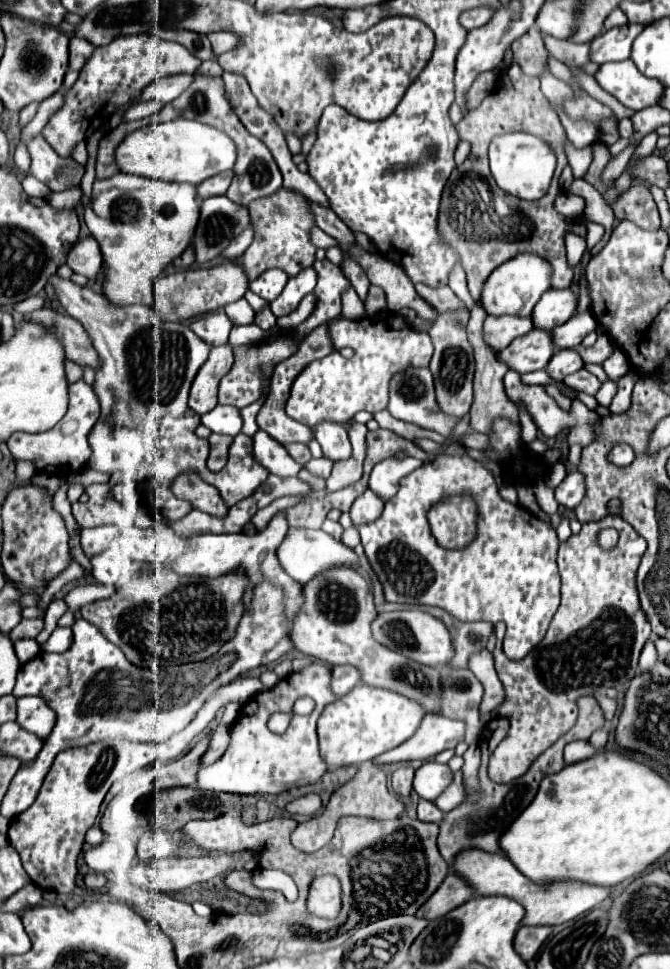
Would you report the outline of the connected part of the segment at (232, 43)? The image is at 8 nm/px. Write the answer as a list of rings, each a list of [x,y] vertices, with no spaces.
[[[212,32],[207,35],[209,41],[211,41],[211,47],[215,51],[215,55],[221,55],[225,51],[231,51],[235,49],[240,42],[240,38],[230,32]]]

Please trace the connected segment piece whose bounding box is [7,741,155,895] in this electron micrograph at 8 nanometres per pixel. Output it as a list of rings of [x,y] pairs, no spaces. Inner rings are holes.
[[[101,741],[87,747],[75,747],[57,755],[37,801],[17,815],[9,827],[11,845],[21,855],[31,881],[43,891],[73,895],[77,879],[77,857],[85,845],[85,833],[93,827],[99,807],[115,779],[147,767],[155,761],[151,743]]]

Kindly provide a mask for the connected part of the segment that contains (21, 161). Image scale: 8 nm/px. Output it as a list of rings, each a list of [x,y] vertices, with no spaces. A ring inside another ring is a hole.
[[[21,143],[17,145],[17,151],[15,151],[13,159],[15,159],[15,165],[17,165],[17,169],[19,169],[21,173],[27,173],[27,171],[29,171],[29,165],[31,165],[31,155],[29,155],[29,151],[27,151]]]

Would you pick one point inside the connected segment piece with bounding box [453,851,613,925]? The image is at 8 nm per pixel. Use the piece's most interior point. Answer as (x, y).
(492, 874)

